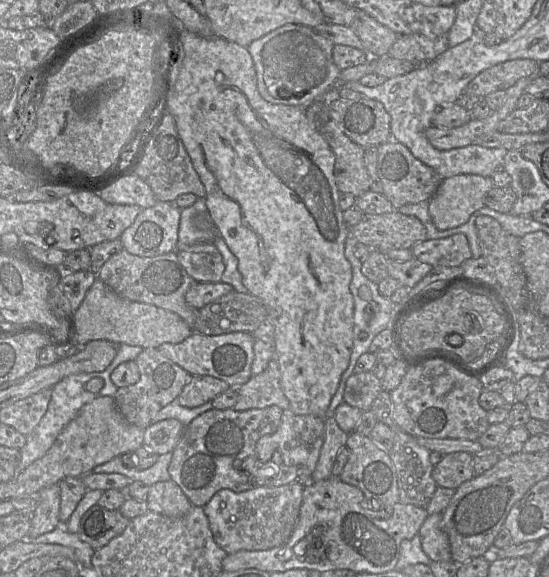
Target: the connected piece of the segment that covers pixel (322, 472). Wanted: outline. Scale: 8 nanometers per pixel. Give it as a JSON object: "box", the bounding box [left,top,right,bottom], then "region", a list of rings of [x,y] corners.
{"box":[312,415,348,482],"region":[[[334,415],[325,418],[324,442],[315,470],[312,473],[312,482],[326,480],[332,476],[332,467],[339,450],[345,446],[348,434],[337,424]]]}

